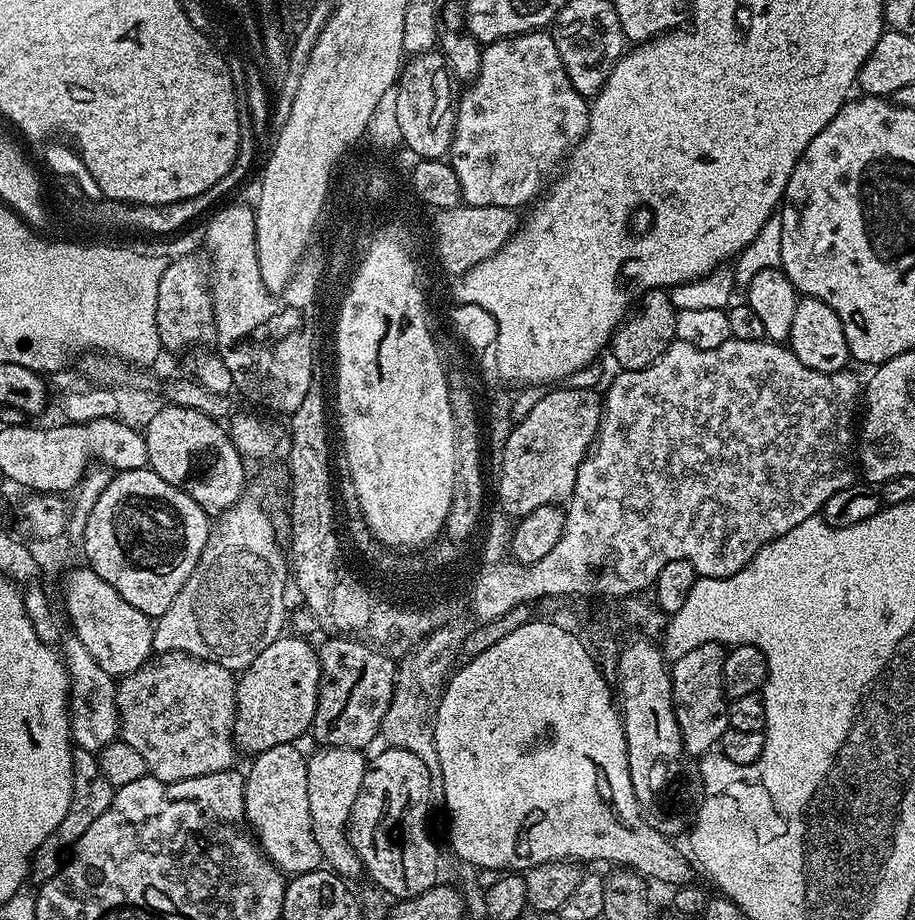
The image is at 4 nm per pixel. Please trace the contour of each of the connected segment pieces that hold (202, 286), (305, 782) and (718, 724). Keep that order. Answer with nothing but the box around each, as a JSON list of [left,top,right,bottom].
[[156,256,216,353],[244,743,322,874],[671,642,728,757]]

